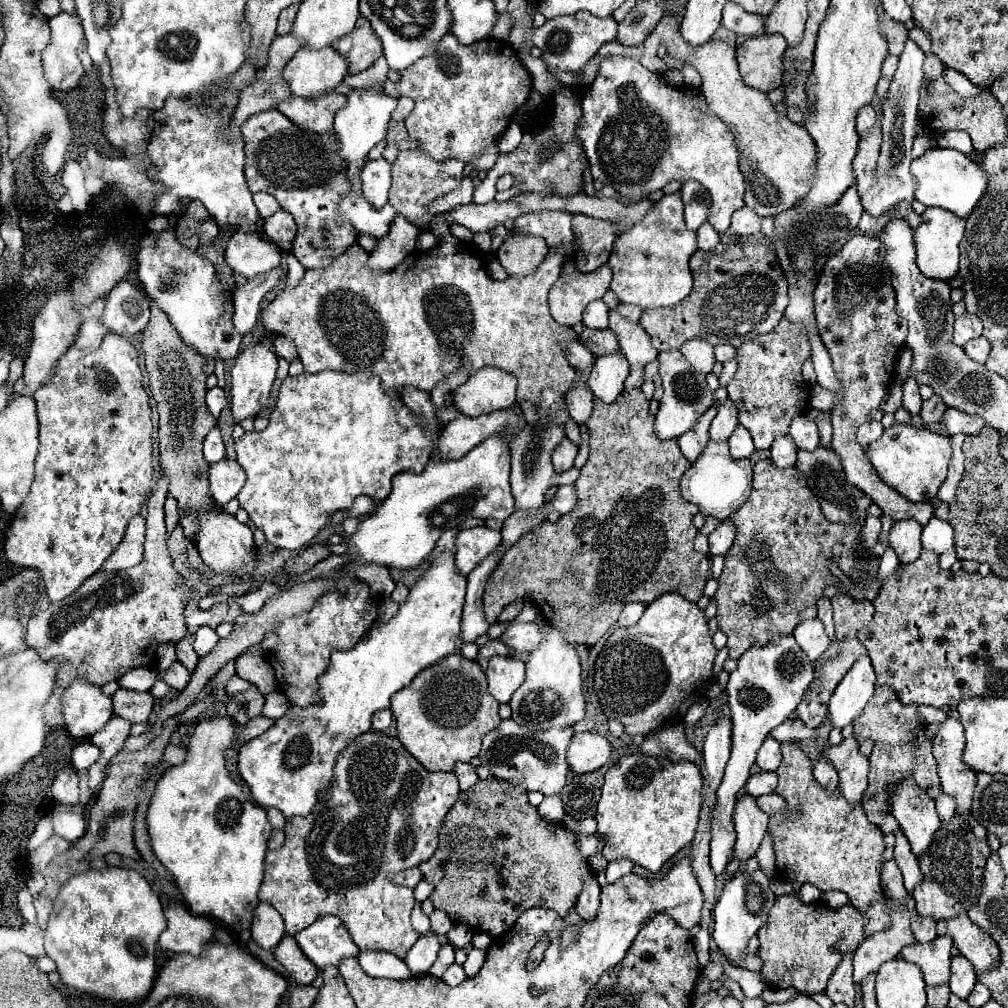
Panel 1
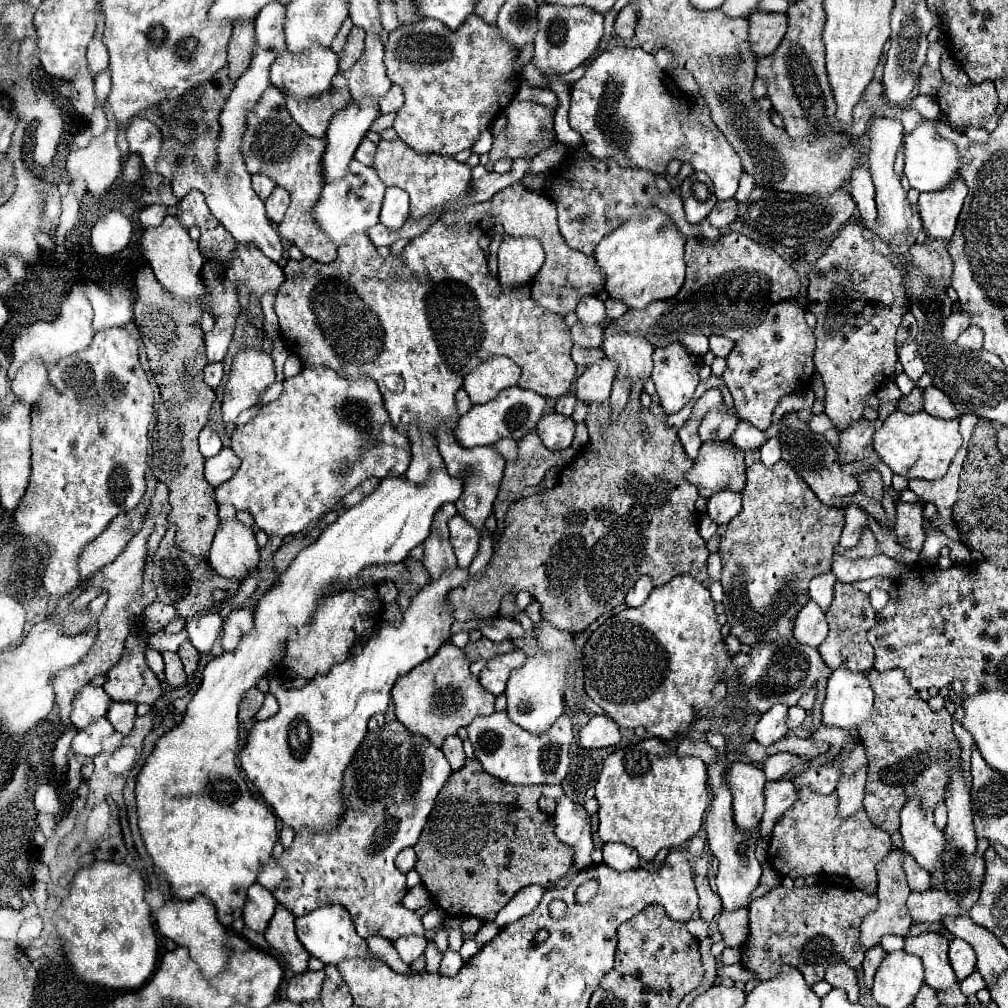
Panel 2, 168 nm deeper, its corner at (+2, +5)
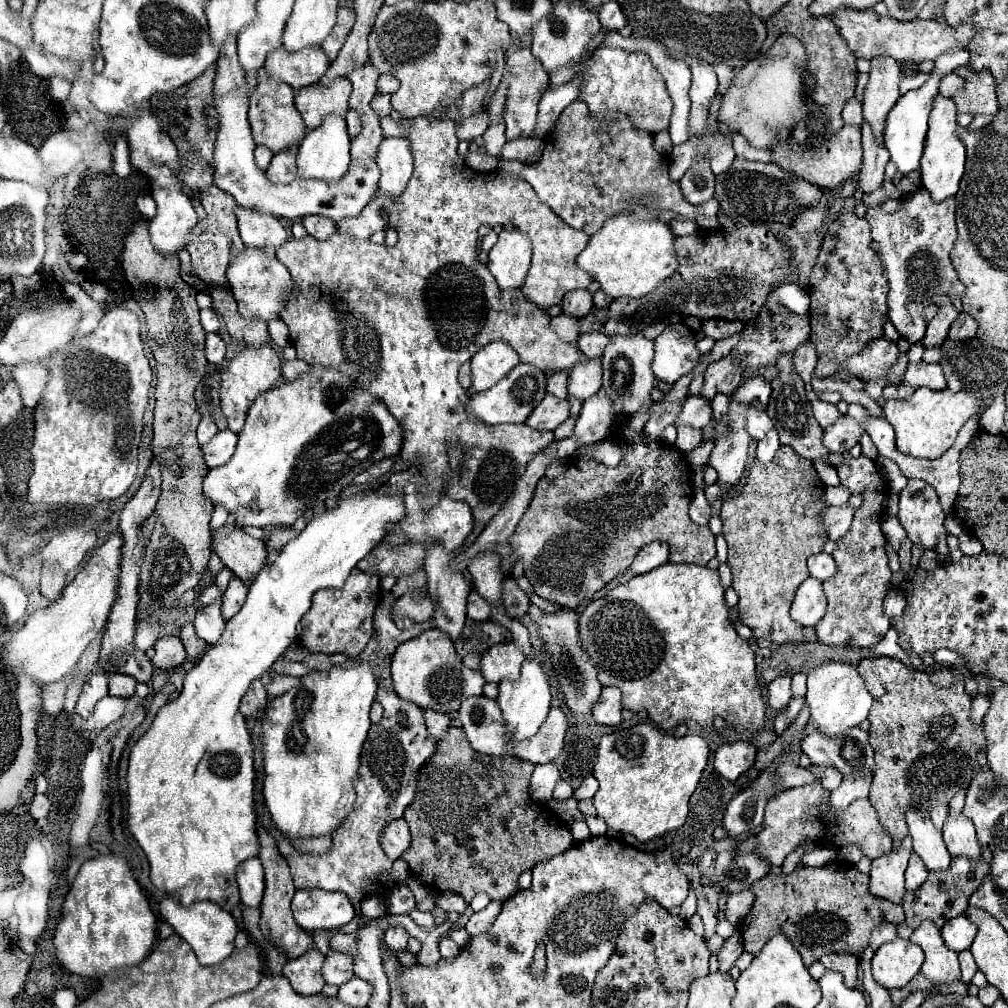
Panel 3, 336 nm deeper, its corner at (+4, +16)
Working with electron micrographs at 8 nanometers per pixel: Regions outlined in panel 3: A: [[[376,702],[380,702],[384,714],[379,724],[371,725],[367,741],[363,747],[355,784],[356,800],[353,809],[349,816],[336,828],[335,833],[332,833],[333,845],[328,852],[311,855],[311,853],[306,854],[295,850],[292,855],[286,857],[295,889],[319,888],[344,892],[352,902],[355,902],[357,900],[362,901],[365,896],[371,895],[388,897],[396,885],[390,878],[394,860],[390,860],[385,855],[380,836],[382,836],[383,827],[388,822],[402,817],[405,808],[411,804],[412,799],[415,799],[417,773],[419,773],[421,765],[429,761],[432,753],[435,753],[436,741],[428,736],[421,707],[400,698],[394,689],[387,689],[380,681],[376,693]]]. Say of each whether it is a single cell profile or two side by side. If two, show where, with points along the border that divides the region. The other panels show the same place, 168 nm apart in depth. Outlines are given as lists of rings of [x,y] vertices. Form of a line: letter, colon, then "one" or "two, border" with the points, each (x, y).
A: one

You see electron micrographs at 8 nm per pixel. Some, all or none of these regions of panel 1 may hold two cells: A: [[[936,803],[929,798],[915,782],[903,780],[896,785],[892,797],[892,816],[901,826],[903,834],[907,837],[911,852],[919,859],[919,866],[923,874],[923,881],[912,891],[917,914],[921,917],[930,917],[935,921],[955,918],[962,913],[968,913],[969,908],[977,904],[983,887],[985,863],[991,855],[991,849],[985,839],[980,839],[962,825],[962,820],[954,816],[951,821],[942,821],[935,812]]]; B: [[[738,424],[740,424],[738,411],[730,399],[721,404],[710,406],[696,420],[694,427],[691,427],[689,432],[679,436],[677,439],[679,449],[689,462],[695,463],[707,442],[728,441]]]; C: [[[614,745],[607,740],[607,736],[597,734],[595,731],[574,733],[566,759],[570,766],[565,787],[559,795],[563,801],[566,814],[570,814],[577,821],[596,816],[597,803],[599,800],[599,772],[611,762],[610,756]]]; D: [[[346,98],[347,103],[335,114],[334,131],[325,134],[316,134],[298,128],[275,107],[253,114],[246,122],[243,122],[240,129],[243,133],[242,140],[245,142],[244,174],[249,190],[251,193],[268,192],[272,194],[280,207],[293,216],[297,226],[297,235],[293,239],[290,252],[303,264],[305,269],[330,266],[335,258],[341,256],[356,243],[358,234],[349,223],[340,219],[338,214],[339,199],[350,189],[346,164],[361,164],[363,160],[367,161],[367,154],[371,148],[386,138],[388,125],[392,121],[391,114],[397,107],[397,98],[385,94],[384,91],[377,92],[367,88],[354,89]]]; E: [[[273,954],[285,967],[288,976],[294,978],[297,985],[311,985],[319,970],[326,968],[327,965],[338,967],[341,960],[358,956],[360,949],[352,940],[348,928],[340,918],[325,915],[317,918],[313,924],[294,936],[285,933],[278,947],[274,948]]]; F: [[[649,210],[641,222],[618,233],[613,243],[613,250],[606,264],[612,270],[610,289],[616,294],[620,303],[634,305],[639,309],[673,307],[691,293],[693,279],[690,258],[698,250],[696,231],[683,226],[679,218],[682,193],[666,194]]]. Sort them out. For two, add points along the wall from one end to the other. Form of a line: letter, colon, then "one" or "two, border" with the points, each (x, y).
A: two, border (942, 821), (928, 848), (918, 857)
B: two, border (717, 404), (717, 411), (708, 427), (709, 441)
C: two, border (600, 769), (597, 768), (582, 774), (570, 770)
D: two, border (334, 131), (338, 145), (338, 154), (346, 163)
E: two, border (294, 936), (295, 942), (303, 954), (319, 969)
F: one

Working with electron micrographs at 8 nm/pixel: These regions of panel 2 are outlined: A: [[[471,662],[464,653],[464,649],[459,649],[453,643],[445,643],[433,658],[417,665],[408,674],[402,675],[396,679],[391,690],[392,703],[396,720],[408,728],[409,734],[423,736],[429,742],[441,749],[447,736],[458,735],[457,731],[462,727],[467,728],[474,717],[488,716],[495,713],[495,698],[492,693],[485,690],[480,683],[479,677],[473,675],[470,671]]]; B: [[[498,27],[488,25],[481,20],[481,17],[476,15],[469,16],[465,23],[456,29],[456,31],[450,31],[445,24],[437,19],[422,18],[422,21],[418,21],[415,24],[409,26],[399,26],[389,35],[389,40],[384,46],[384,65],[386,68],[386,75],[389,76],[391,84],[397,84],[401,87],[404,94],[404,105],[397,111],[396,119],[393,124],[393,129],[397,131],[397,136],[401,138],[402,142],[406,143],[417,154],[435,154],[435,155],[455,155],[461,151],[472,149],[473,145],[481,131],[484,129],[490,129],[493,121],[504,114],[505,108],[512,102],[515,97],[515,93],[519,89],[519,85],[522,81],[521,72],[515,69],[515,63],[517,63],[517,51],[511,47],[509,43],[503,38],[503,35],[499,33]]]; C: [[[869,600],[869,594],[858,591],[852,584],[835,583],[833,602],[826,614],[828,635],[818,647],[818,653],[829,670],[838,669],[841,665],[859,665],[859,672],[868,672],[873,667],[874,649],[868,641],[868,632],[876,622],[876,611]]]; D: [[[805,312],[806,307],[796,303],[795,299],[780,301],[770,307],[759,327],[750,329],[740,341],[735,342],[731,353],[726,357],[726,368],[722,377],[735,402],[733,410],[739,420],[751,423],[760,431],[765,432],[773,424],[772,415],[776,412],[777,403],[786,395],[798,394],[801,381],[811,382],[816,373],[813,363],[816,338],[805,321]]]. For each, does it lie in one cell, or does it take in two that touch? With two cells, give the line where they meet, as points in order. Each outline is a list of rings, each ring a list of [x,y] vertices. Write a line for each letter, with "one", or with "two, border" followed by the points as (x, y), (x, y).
A: one
B: one
C: one
D: one

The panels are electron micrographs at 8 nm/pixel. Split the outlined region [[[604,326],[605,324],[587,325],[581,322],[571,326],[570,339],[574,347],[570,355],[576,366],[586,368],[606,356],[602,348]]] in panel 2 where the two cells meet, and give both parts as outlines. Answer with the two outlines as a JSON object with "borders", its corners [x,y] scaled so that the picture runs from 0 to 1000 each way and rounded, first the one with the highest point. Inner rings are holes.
{"borders":[[[[572,319],[566,323],[565,336],[569,342],[582,346],[597,345],[600,321],[582,322]]],[[[569,342],[566,347],[567,358],[571,360],[571,363],[577,363],[578,365],[584,364],[584,362],[588,362],[588,360],[592,360],[595,356],[600,354],[600,349],[598,349],[598,345],[577,345],[573,344],[573,342]]]]}

